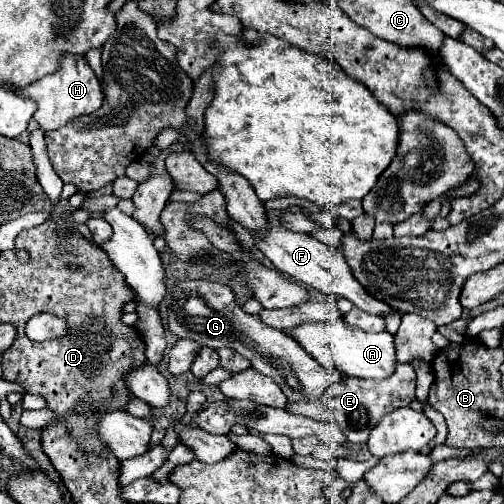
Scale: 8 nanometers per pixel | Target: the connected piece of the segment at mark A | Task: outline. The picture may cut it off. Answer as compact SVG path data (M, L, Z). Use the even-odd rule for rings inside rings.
M342 319L328 323L302 323L286 331L294 337L322 367L338 369L350 377L358 379L386 379L396 369L396 335L388 331L366 333L360 329L348 327Z

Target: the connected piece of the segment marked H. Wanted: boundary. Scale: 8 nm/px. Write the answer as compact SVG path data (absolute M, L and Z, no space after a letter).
M78 55L64 57L60 61L60 69L56 73L46 75L40 81L32 83L30 87L16 89L16 91L20 95L32 99L38 105L38 109L34 113L34 119L38 121L38 125L44 133L60 129L62 125L66 125L66 123L82 117L82 115L94 113L96 109L102 107L102 101L104 101L104 93L102 93L102 87L98 83L94 71L90 69L88 61L84 57L78 57Z

